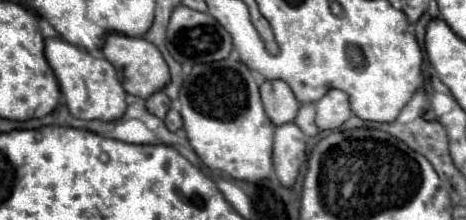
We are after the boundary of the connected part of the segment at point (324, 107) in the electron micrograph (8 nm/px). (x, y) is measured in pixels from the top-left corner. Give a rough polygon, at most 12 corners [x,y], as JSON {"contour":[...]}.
{"contour":[[342,90],[316,102],[318,130],[338,130],[352,116]]}

